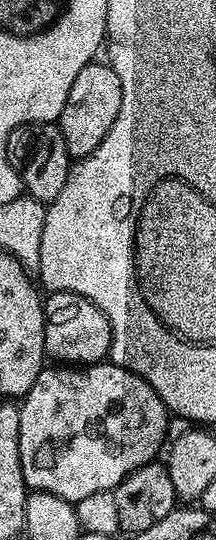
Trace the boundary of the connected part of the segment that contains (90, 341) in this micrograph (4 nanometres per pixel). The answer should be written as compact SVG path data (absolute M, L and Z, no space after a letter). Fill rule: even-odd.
M50 291L45 296L44 306L46 309L44 349L47 356L55 364L89 365L103 362L111 354L112 344L114 343L114 332L110 329L108 317L92 301L88 301L82 295L77 295L74 291Z

